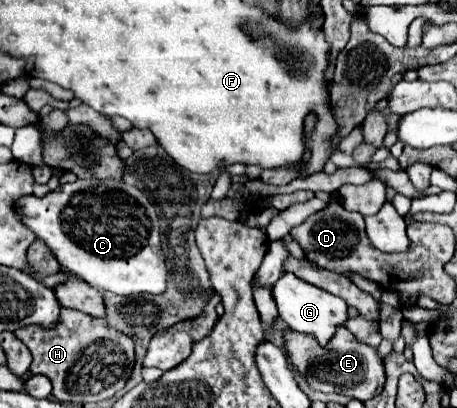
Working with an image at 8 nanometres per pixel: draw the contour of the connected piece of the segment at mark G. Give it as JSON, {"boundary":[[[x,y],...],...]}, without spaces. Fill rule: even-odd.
{"boundary":[[[284,273],[274,283],[274,301],[278,305],[280,317],[286,321],[286,325],[292,331],[316,335],[316,341],[320,345],[326,345],[334,337],[336,329],[348,321],[348,313],[346,313],[348,305],[344,299],[340,299],[328,291],[320,291],[318,287],[312,287],[310,283],[296,279],[292,273]]]}

